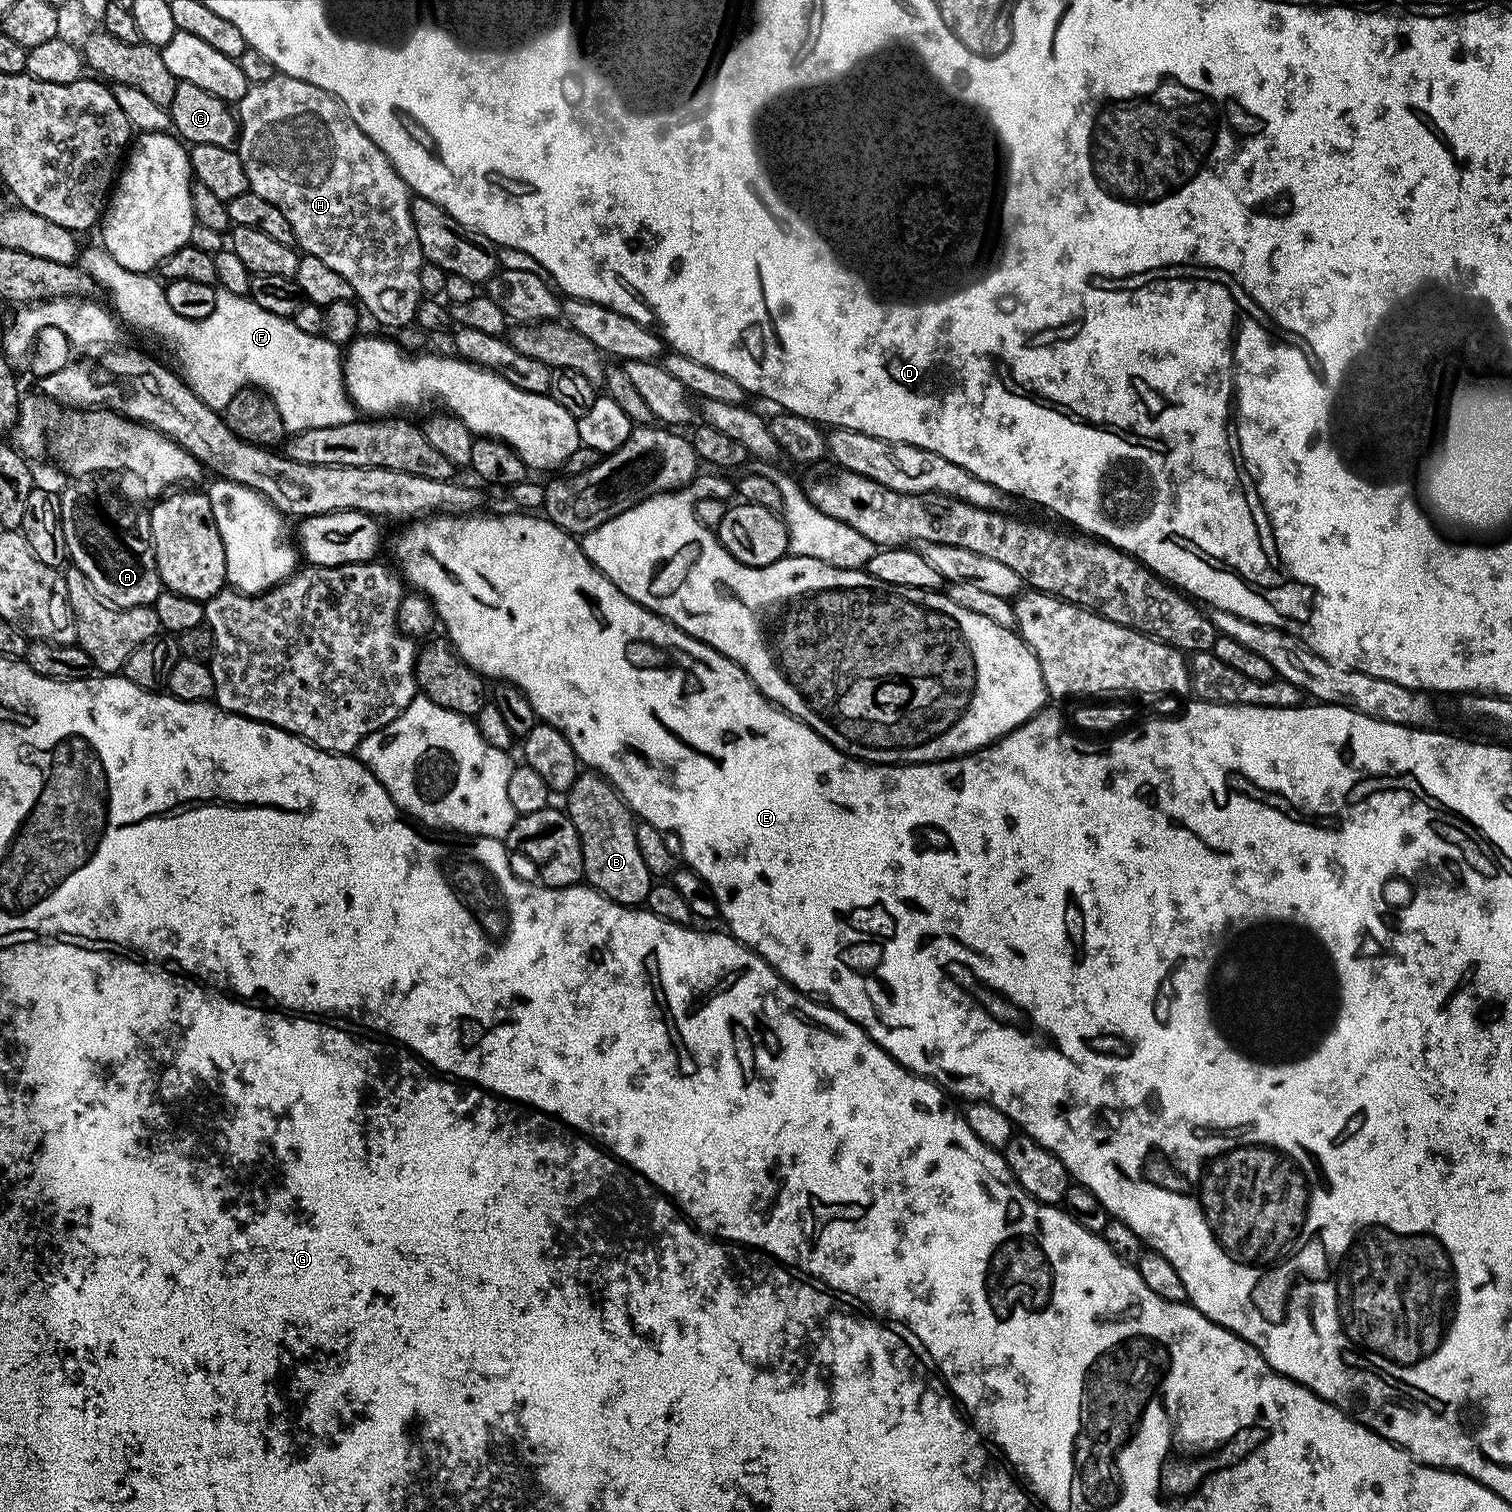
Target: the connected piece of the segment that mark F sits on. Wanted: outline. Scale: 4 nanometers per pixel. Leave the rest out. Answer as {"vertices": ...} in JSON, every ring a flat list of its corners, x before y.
{"vertices":[[103,246,83,247,79,253,78,266,99,287,101,284,112,294,112,302,116,306,115,315,123,323,125,320,138,331,157,336,176,355,175,367,190,386,190,390,194,390,194,394,198,394,198,398,202,398,206,406,223,410,242,386,241,372,244,375,245,385,262,389,276,403,278,414,282,414,282,422,289,433,310,430,318,426,342,426,357,419,357,409,348,397,346,364,345,361,344,364,340,361,341,345,331,344,323,336,305,334,304,331,298,330,295,319,270,314,270,310,262,310,262,306,255,304,247,295,239,296,227,292,222,287,216,288,214,314,201,320,182,318,182,314,174,314,170,302,166,302,165,285,155,275,147,276,144,273,147,271,114,262,112,255]]}

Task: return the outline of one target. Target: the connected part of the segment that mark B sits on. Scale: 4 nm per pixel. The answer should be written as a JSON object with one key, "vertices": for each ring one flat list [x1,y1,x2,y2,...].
{"vertices":[[584,770,566,794,566,811,582,846,584,880,597,892,619,904,640,906,645,903,654,883,652,871,642,862,638,850,637,821,628,803,608,779,598,772]]}

